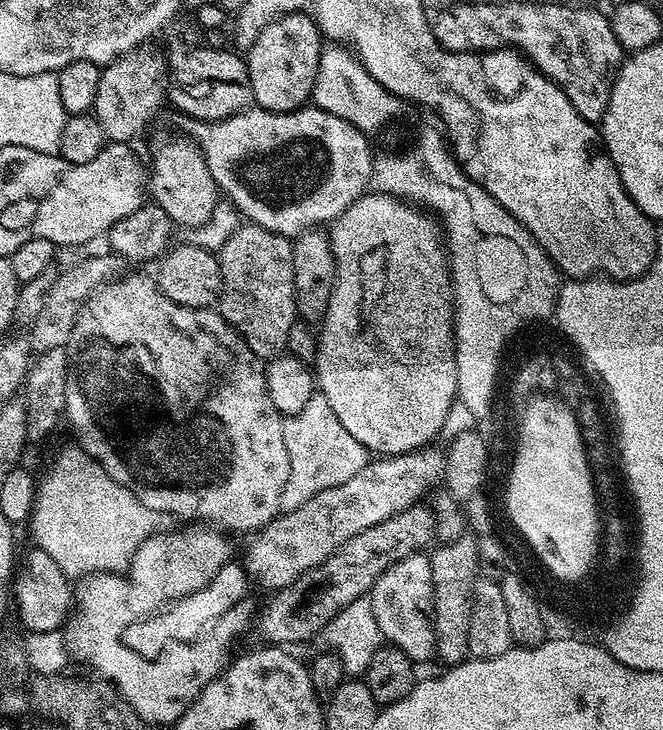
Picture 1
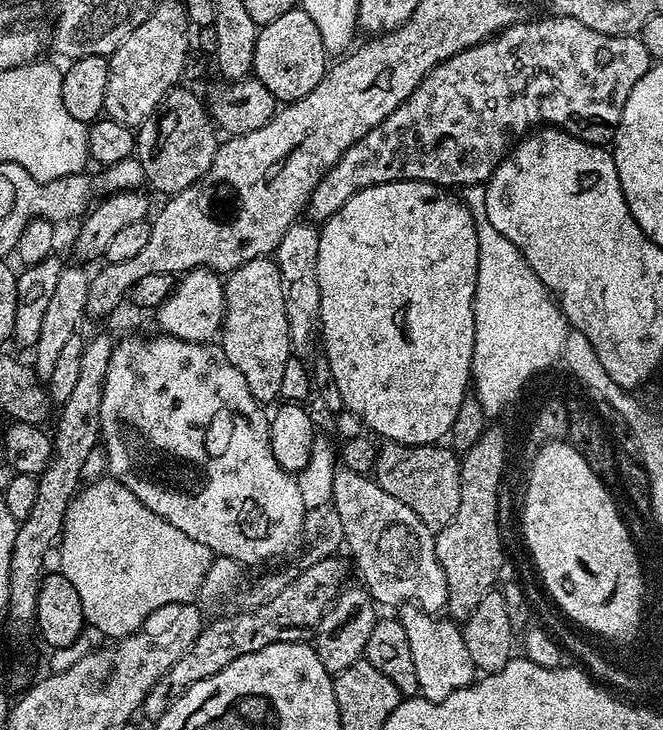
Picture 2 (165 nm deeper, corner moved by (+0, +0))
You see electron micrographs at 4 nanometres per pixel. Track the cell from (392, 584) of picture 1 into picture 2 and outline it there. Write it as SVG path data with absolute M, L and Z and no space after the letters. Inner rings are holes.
M415 606L399 609L398 619L410 638L410 655L414 658L414 671L418 674L419 695L426 700L445 700L452 692L464 688L477 679L478 669L470 662L464 634L459 623L448 618L437 619L433 613Z

